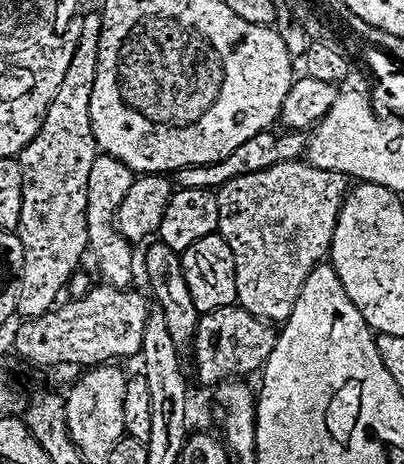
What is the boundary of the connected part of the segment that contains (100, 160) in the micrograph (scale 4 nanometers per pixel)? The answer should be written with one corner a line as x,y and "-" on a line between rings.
98,155
95,163
91,163
91,175
87,175
87,227
89,228
89,249
97,256
97,269
110,285
128,286
133,277
133,253
130,242
122,237
115,228
115,218
119,203
123,203
123,195
127,195
131,183
135,179
132,169
125,166
119,158

